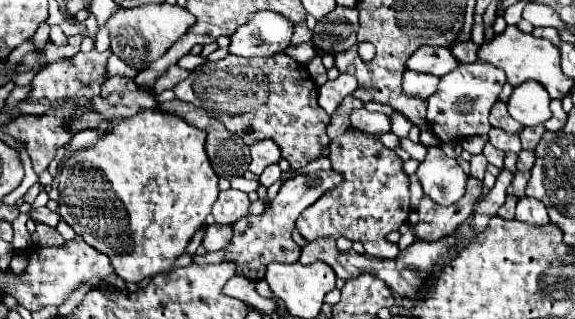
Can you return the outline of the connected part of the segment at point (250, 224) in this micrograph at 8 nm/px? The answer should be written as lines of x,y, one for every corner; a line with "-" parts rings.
313,171
313,173
297,175
285,181
265,213
249,215
245,217
245,221
237,221
237,225
233,225
233,239
225,247
223,261
233,263
235,273
251,281
261,281
267,265
273,261
295,263
301,255
301,247
291,239
291,231
295,229
297,217
303,213
303,209
313,205
323,193
333,189
333,185
337,185
339,181
341,181
341,175
333,171

